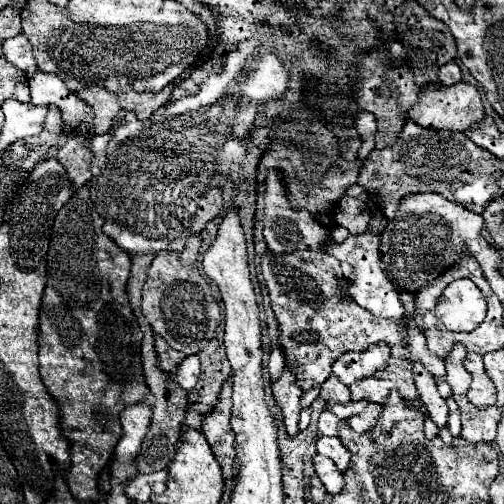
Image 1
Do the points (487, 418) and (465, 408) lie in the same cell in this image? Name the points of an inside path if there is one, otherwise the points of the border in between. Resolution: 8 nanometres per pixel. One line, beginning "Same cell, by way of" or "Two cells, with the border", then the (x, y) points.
Same cell, by way of (475, 414)

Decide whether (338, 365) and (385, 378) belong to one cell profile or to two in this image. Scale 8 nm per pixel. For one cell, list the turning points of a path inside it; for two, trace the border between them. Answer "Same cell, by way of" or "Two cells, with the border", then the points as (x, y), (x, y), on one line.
Two cells, with the border (348, 386), (359, 378), (370, 377), (372, 373), (385, 369), (391, 356)

